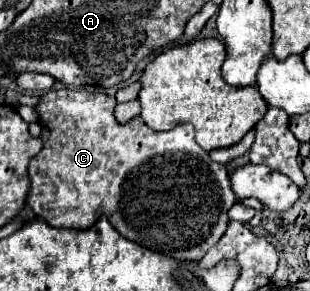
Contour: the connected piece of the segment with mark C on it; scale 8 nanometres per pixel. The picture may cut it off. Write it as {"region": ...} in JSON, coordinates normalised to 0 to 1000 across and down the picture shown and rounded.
{"region":[[[194,306],[194,313],[155,313],[135,340],[129,361],[116,368],[116,381],[129,388],[129,430],[135,430],[135,485],[142,505],[135,519],[103,540],[97,553],[97,663],[90,663],[90,704],[110,718],[110,732],[123,746],[135,746],[155,773],[168,780],[213,780],[213,787],[284,787],[297,780],[329,739],[348,746],[348,759],[361,766],[361,780],[400,808],[406,821],[452,835],[471,856],[490,856],[503,869],[529,869],[548,876],[561,890],[587,890],[587,897],[645,897],[671,856],[684,842],[697,842],[697,828],[716,814],[729,773],[735,773],[735,718],[761,698],[755,663],[742,656],[742,622],[735,622],[735,588],[723,567],[690,560],[671,540],[671,519],[658,519],[632,485],[626,485],[626,443],[619,430],[574,430],[574,443],[555,450],[490,450],[452,402],[413,416],[406,430],[387,430],[368,402],[368,368],[374,368],[374,340],[335,320],[284,320],[284,313],[232,313],[232,306]]]}

